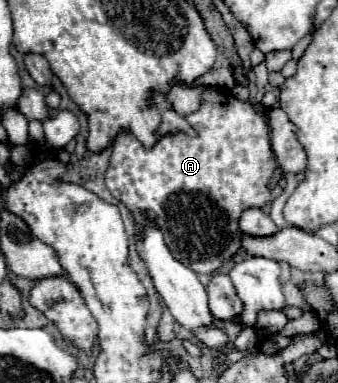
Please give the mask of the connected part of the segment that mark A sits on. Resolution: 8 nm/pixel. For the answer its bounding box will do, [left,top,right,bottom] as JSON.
[105,87,277,275]

